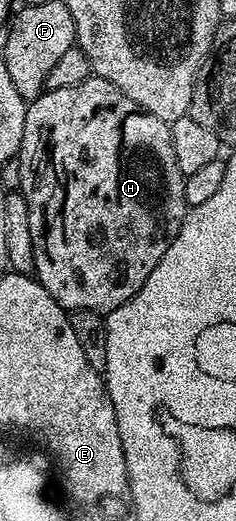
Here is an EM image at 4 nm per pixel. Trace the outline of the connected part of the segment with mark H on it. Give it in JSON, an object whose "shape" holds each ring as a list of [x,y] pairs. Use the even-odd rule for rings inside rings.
{"shape":[[[91,75],[89,80],[80,82],[80,86],[64,86],[60,90],[44,90],[39,96],[26,105],[24,118],[24,138],[17,154],[20,162],[20,189],[28,202],[28,226],[32,230],[32,250],[36,254],[33,275],[56,298],[60,307],[67,310],[96,310],[100,313],[116,310],[116,306],[124,306],[128,298],[132,298],[148,282],[148,274],[156,270],[160,258],[164,258],[164,250],[168,250],[170,241],[176,238],[183,220],[186,219],[188,205],[184,198],[186,177],[182,175],[180,166],[176,166],[176,154],[172,154],[172,138],[170,124],[142,111],[132,98],[128,98],[112,82]]]}

